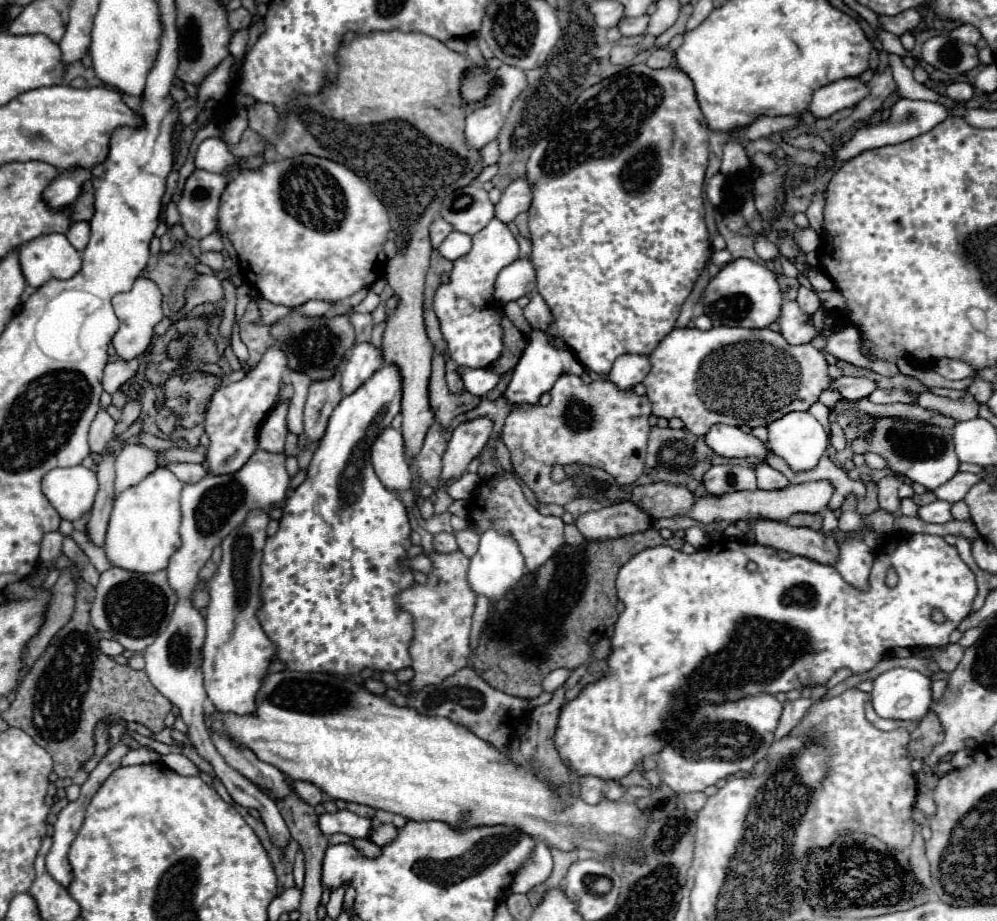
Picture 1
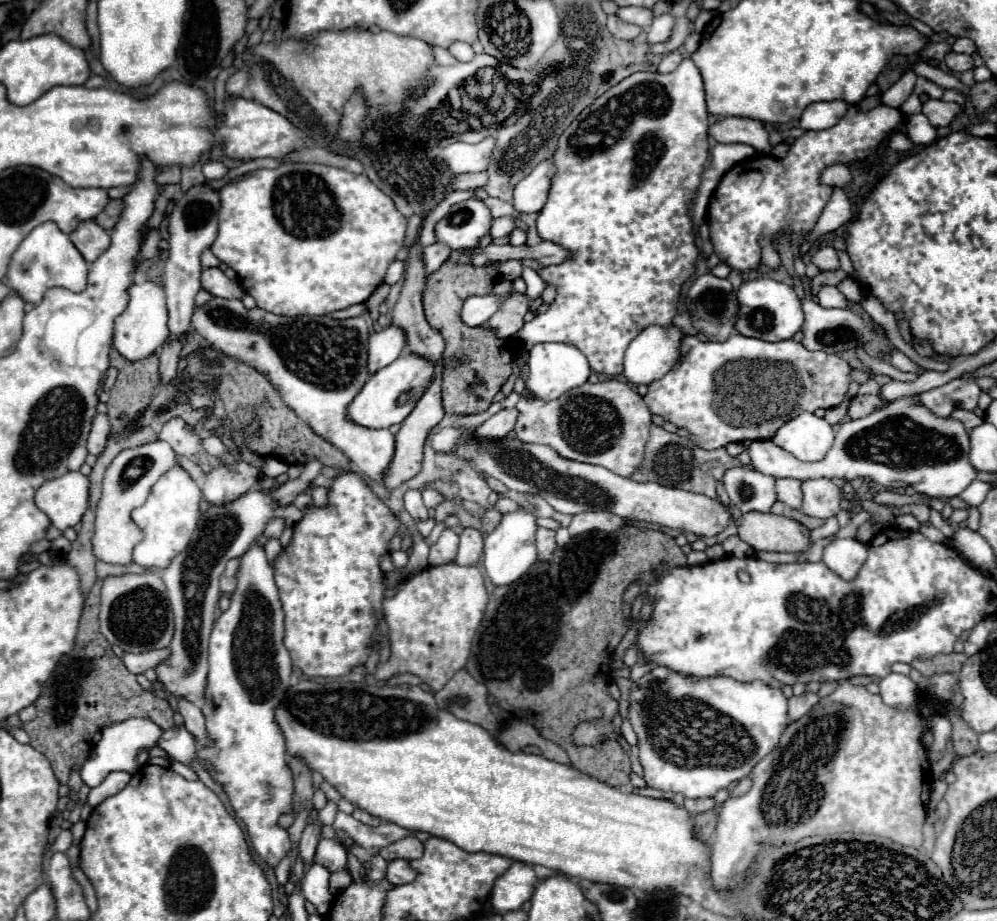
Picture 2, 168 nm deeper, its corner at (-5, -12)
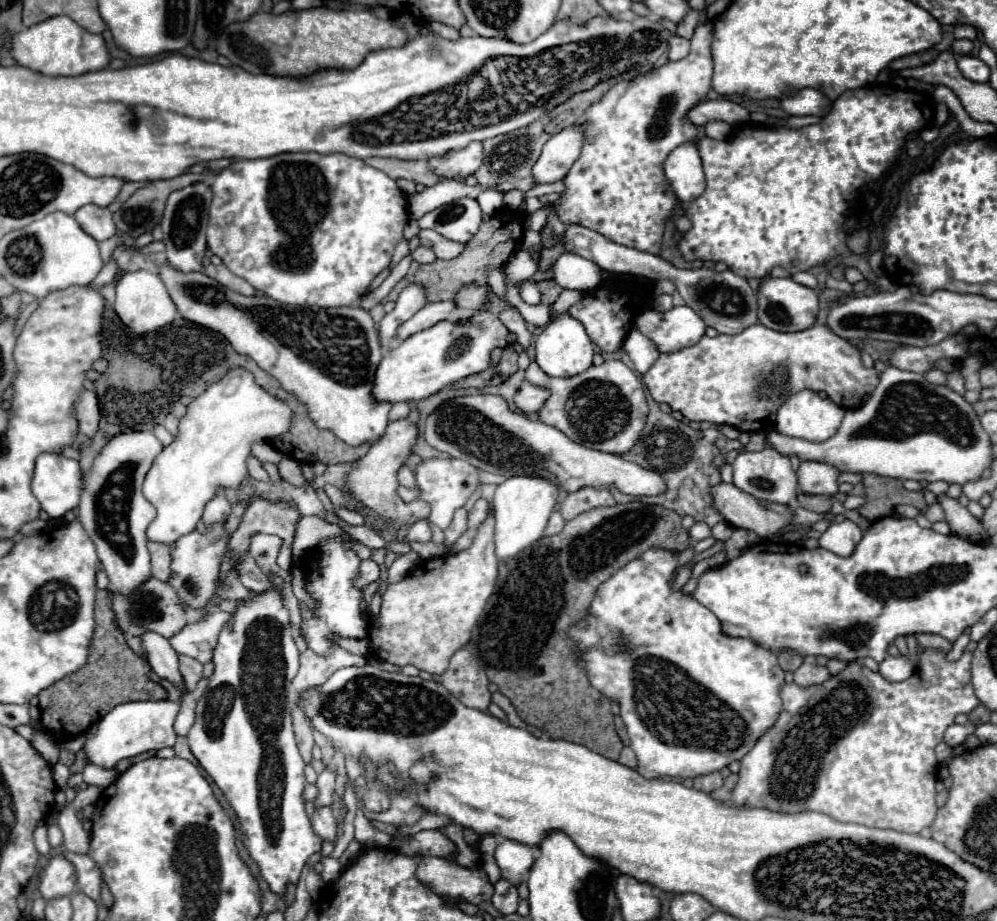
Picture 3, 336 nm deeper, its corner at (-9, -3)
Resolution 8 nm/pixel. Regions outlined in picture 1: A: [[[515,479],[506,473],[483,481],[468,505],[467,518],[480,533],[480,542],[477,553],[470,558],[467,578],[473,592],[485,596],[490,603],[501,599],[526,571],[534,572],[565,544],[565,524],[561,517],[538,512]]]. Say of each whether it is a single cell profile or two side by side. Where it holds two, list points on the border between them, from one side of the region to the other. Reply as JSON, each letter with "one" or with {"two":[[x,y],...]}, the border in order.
{"A":{"two":[[480,533],[490,527],[509,532],[518,543],[526,570]]}}

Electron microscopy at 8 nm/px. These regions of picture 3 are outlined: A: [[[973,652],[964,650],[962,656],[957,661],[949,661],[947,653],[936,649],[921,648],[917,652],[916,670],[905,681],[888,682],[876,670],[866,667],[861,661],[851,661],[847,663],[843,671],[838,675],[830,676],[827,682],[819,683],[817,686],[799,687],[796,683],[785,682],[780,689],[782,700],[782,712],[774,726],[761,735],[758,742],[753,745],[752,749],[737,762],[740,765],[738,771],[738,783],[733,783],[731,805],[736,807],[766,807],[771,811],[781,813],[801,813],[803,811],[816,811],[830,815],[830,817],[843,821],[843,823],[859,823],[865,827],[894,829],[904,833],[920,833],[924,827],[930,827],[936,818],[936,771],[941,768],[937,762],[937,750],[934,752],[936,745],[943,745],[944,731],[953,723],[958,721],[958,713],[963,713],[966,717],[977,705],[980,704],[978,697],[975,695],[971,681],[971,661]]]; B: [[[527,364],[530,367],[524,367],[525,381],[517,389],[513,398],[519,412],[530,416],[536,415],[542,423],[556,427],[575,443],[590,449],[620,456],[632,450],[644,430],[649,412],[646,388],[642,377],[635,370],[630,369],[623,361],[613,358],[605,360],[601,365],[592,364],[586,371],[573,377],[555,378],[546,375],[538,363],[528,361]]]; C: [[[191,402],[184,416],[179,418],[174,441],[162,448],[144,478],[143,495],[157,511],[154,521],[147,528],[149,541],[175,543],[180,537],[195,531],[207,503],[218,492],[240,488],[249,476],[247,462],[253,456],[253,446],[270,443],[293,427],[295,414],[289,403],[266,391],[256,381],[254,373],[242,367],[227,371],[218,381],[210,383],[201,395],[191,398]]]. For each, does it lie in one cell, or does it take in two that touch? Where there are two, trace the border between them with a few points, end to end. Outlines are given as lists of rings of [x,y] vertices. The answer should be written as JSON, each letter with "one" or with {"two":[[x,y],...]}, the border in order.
{"A":"one","B":{"two":[[525,380],[529,380],[538,386],[545,386],[550,391],[536,414]]},"C":"one"}

